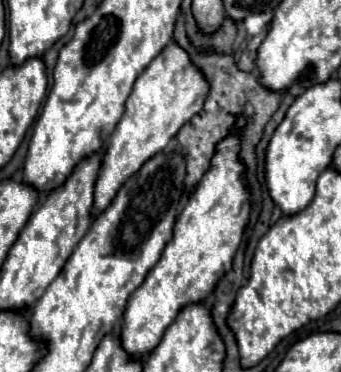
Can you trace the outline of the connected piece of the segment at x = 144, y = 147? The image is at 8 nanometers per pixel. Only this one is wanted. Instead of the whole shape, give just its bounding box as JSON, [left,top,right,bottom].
[95,40,211,212]

